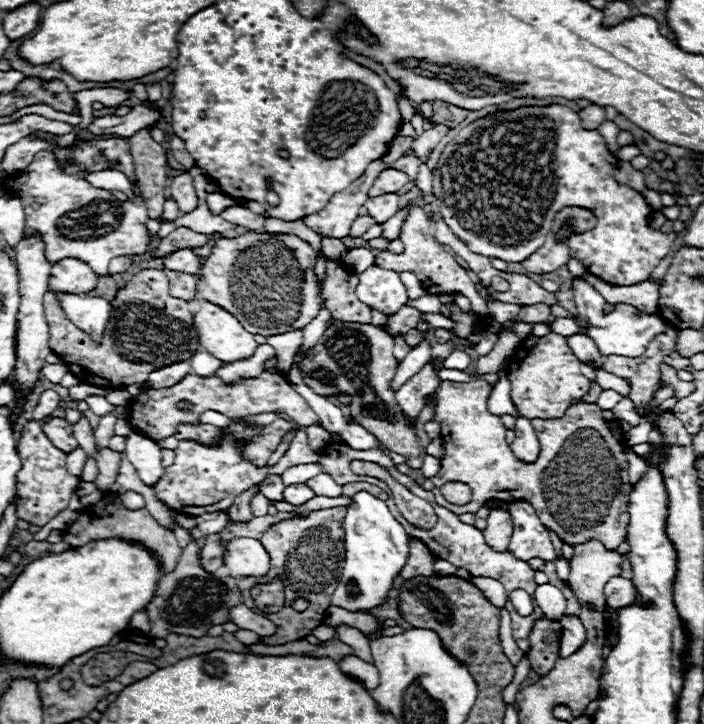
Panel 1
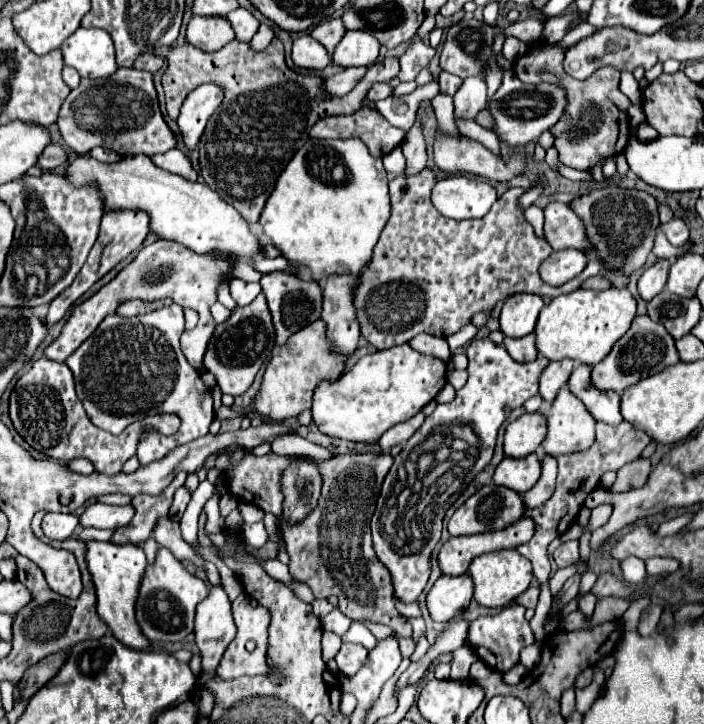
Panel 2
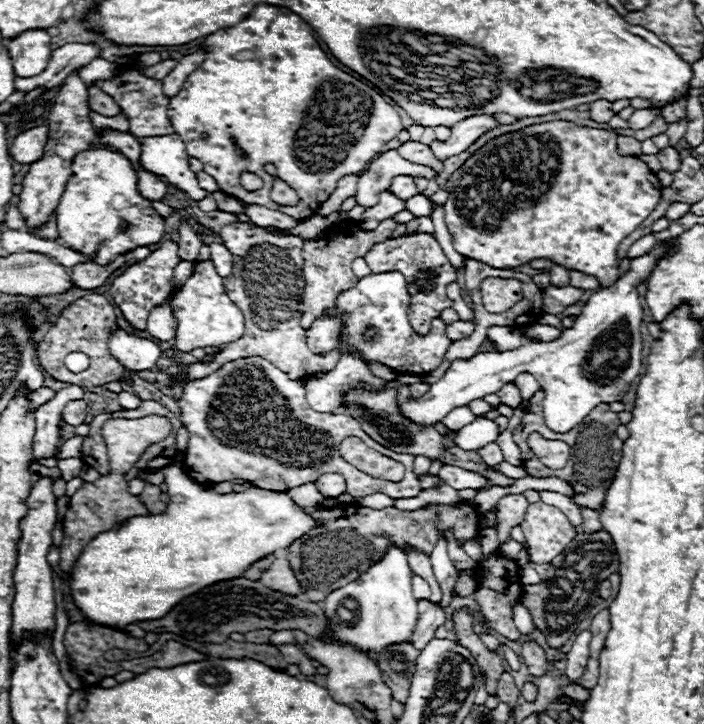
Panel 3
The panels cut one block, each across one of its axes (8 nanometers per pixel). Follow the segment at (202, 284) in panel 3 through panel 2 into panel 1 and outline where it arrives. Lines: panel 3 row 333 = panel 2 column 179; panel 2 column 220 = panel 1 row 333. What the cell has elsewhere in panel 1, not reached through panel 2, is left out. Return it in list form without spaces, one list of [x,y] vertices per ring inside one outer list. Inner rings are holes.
[[[200,300],[202,310],[194,314],[200,346],[224,362],[250,358],[258,344],[254,334],[246,332],[242,324],[220,306]]]

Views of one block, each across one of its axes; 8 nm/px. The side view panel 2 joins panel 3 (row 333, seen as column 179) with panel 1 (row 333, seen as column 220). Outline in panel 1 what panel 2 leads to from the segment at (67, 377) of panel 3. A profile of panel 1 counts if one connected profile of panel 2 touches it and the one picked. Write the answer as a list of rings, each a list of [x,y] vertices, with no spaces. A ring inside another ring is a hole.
[[[150,268],[134,274],[130,282],[118,290],[112,306],[118,312],[118,322],[114,322],[114,328],[118,332],[110,332],[112,326],[108,326],[104,340],[96,344],[84,330],[70,322],[64,312],[60,312],[60,306],[52,292],[44,294],[44,318],[50,330],[48,344],[64,364],[68,364],[70,368],[82,368],[70,370],[76,378],[80,378],[80,382],[92,382],[110,388],[140,384],[148,380],[150,372],[174,362],[186,362],[200,350],[194,314],[188,310],[186,300],[170,296],[168,278],[162,270]]]

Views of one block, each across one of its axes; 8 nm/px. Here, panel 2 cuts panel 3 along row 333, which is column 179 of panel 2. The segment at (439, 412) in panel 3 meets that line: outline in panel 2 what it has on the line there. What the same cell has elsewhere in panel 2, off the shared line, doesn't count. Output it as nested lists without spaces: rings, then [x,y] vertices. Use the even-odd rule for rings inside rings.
[[[160,548],[154,566],[146,568],[140,596],[136,602],[136,618],[148,640],[156,642],[178,642],[184,640],[194,630],[194,610],[200,600],[208,596],[208,586],[202,578],[188,574],[184,566],[170,554],[170,550]]]

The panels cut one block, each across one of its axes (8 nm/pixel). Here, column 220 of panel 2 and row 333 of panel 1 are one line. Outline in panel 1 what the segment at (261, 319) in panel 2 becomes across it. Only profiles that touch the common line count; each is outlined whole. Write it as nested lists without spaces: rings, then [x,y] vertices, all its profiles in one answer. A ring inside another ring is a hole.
[[[338,320],[328,326],[318,344],[306,352],[304,360],[300,362],[300,374],[306,386],[310,386],[320,396],[334,396],[340,390],[348,390],[348,394],[352,394],[350,410],[354,420],[372,432],[386,448],[404,456],[410,468],[420,468],[422,458],[427,455],[426,446],[431,440],[423,427],[434,419],[434,404],[424,407],[414,426],[407,421],[394,402],[392,388],[388,388],[388,380],[394,378],[398,366],[392,354],[392,346],[394,338],[382,326]]]

